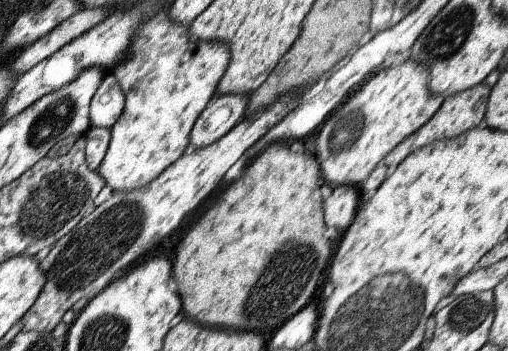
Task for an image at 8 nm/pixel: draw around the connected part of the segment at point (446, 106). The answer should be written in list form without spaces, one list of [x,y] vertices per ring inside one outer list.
[[[480,83],[471,89],[463,90],[451,97],[446,97],[442,106],[436,111],[436,114],[424,123],[416,132],[407,136],[396,148],[393,148],[388,156],[383,158],[390,172],[392,172],[409,154],[415,152],[423,146],[440,139],[449,139],[471,128],[483,125],[487,102],[491,93],[491,88],[486,83]]]

